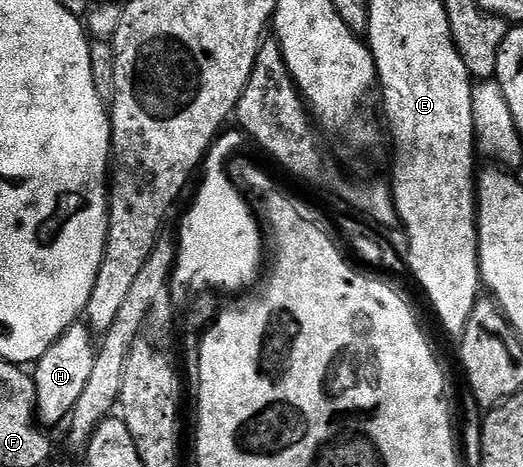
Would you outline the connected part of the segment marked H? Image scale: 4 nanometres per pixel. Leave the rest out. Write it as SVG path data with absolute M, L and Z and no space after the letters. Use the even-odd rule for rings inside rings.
M77 321L65 329L50 349L46 349L41 359L36 360L36 417L45 428L53 429L63 419L65 422L71 416L74 405L78 405L78 397L82 397L82 389L86 389L86 381L90 381L96 360L98 347L95 342L92 344L92 338L93 332L83 322Z

